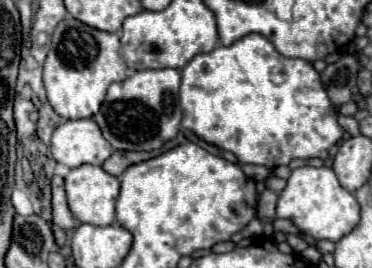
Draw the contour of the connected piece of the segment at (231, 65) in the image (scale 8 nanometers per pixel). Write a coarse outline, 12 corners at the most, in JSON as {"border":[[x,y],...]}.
{"border":[[261,34],[181,70],[181,126],[239,162],[327,158],[311,62]]}

